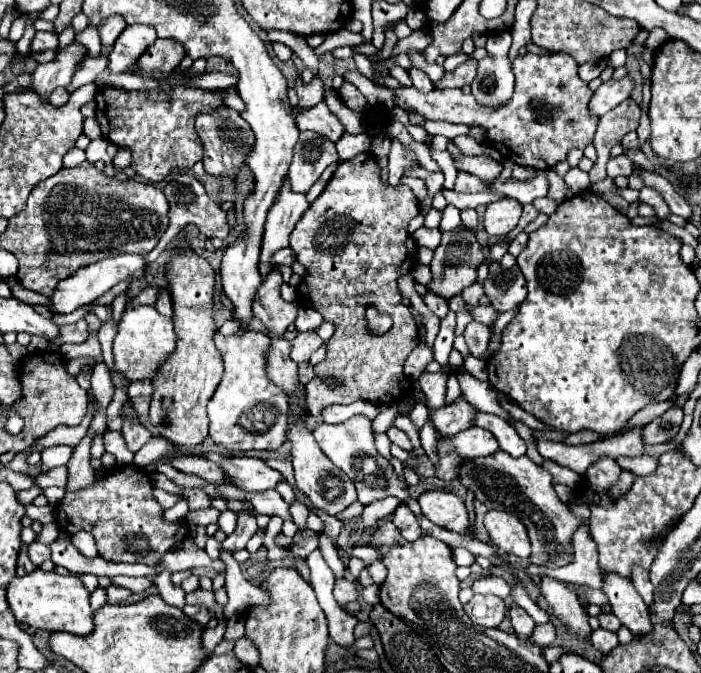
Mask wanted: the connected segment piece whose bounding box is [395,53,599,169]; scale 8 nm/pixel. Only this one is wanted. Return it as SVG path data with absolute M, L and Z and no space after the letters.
M527 53L523 57L515 59L515 93L509 101L509 107L499 105L497 109L489 109L487 105L477 105L475 97L469 93L463 93L461 89L433 89L431 93L421 93L417 89L401 87L397 89L397 101L411 105L417 113L421 113L425 119L441 119L449 123L463 123L469 127L481 127L485 131L485 139L491 141L491 145L509 161L533 167L533 169L551 169L557 163L567 159L567 153L577 147L585 149L589 143L593 143L593 135L599 123L599 117L593 117L589 113L589 101L593 97L593 91L589 89L587 81L583 81L577 73L577 61L565 53L551 53L551 55L533 55Z

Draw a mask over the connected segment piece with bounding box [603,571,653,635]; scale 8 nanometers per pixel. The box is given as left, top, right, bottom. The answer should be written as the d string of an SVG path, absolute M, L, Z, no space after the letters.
M607 571L607 575L603 577L603 593L607 595L613 615L625 627L629 627L633 635L647 635L653 629L649 609L643 603L641 595L635 591L629 577Z

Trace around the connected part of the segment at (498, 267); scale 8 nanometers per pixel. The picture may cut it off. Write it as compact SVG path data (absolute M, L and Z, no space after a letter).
M509 253L503 255L501 261L489 265L489 277L485 279L483 287L497 313L519 307L527 297L525 277L519 273L515 257Z

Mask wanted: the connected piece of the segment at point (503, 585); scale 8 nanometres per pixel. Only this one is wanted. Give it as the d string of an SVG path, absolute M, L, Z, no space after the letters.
M479 577L475 583L473 583L473 591L475 593L493 593L493 595L499 595L501 599L509 597L511 593L511 587L505 579L501 577Z

